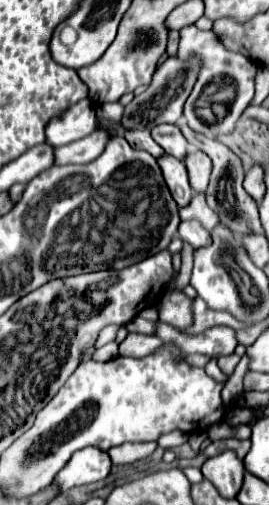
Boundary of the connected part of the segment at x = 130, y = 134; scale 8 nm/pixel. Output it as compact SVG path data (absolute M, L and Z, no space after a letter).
M132 129L132 131L126 131L124 137L128 139L128 143L130 143L132 147L140 147L140 149L148 151L148 153L150 153L152 157L156 157L156 159L160 159L160 157L164 155L162 147L152 139L152 135L150 135L148 129Z

